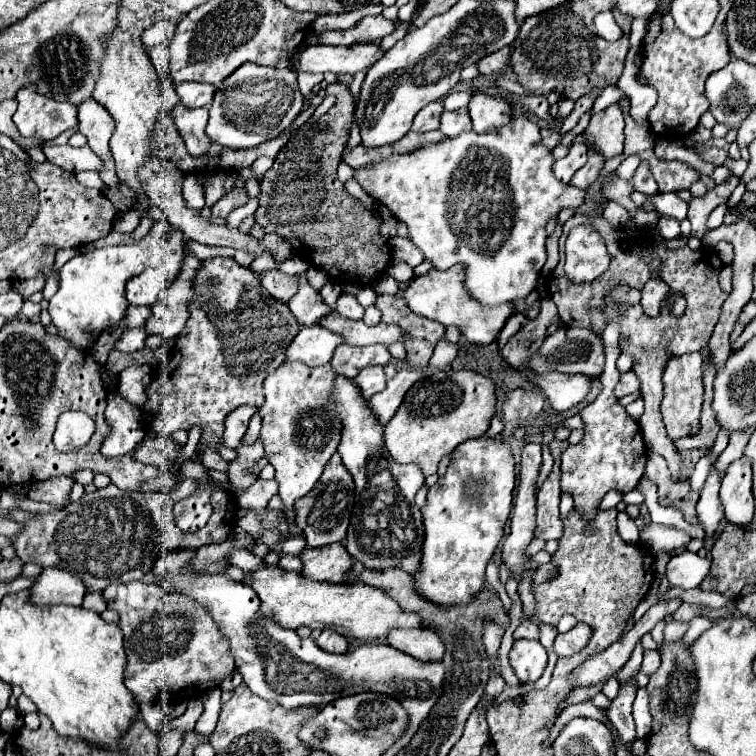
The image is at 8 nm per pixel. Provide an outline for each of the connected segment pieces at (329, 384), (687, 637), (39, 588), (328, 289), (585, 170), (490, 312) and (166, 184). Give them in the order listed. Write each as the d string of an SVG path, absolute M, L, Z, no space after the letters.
M284 362L272 376L264 380L264 392L266 392L266 402L260 408L262 416L262 430L260 430L260 440L266 450L268 462L276 468L276 482L280 484L280 498L282 502L290 508L298 498L308 494L314 484L318 482L326 462L332 458L332 454L338 450L338 442L342 438L342 422L336 414L336 408L332 404L332 392L334 392L334 376L336 372L332 370L330 364L310 368L302 362Z
M706 616L692 618L688 632L682 636L682 644L688 644L690 646L690 642L694 642L694 638L698 638L708 626L710 626L710 618L706 618Z
M44 568L38 582L30 588L32 602L36 606L66 604L80 606L87 593L84 582L74 574L66 574L58 568Z
M326 282L324 284L324 288L320 290L320 296L322 296L322 300L324 302L328 302L332 308L336 306L336 300L338 300L338 296L342 294L342 286L340 284L334 284L334 282Z
M590 150L588 162L572 176L570 184L580 190L588 190L598 180L602 168L604 168L604 158L600 154L596 154L596 150Z
M460 264L452 266L446 272L440 270L430 270L424 276L416 276L410 286L404 290L404 300L410 306L414 314L438 320L444 326L456 326L460 332L464 332L466 340L472 344L486 346L494 342L498 332L502 330L504 322L510 318L514 312L512 304L502 304L502 306L482 306L480 302L472 300L464 288L464 268Z
M150 158L150 162L146 162L146 166L142 166L142 170L138 170L138 180L142 182L144 192L148 194L150 202L156 204L158 208L164 210L164 214L168 216L168 222L176 228L180 228L184 232L186 238L196 240L200 244L208 244L208 246L230 246L234 250L246 250L250 252L254 258L258 258L260 254L268 252L272 256L270 250L266 250L256 238L252 238L250 234L242 234L238 228L228 228L228 226L218 226L218 224L210 224L208 220L204 220L200 216L200 210L192 210L186 208L184 198L182 198L182 180L184 176L180 176L180 170L166 160L160 158Z

